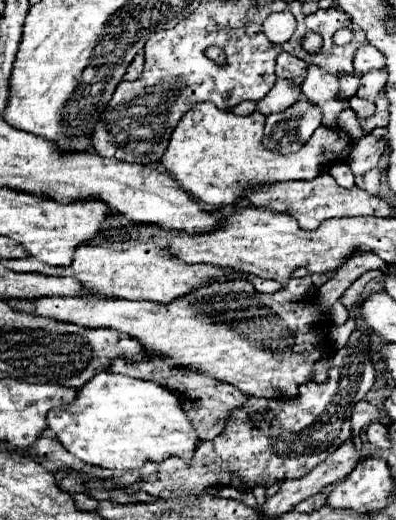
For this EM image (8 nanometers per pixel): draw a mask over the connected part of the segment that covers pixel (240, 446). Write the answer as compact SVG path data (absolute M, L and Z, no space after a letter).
M357 327L357 329L353 331L349 343L333 355L333 365L331 365L331 369L329 369L329 381L327 381L327 383L315 383L315 381L303 383L303 385L299 387L299 393L297 393L295 397L285 397L285 395L277 395L275 399L249 397L249 399L245 401L245 405L241 405L241 407L237 407L237 411L231 411L231 413L229 413L229 419L227 419L227 425L225 425L225 433L217 435L217 437L211 439L211 441L201 441L201 443L197 445L197 451L193 453L191 463L185 463L185 459L169 457L169 459L161 461L161 463L145 463L143 467L139 467L139 469L133 471L133 473L131 473L131 471L117 473L117 475L113 475L113 477L107 477L107 481L113 479L119 487L127 487L127 489L135 489L135 491L145 491L145 493L149 493L151 497L171 497L171 499L173 499L173 497L185 497L185 495L177 495L177 493L203 495L205 489L209 489L209 487L223 487L223 485L229 485L229 487L237 487L237 489L251 489L251 487L255 487L255 485L265 485L265 487L267 487L267 485L271 485L271 483L275 483L275 481L279 481L279 479L301 479L301 477L305 477L313 467L317 467L319 463L323 463L341 443L345 443L345 439L351 439L351 437L353 437L353 435L351 435L351 423L349 423L351 405L357 403L357 401L361 401L361 399L365 397L365 393L373 387L373 381L375 381L375 369L373 369L371 359L369 359L369 345L367 345L367 343L369 343L367 333L361 331L361 329Z

